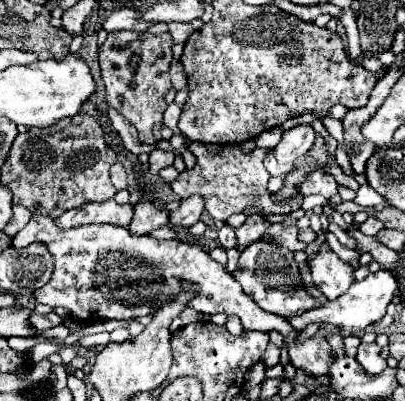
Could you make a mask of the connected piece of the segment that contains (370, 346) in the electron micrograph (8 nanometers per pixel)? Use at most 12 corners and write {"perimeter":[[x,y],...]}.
{"perimeter":[[361,343],[357,361],[367,373],[387,367],[377,343]]}

